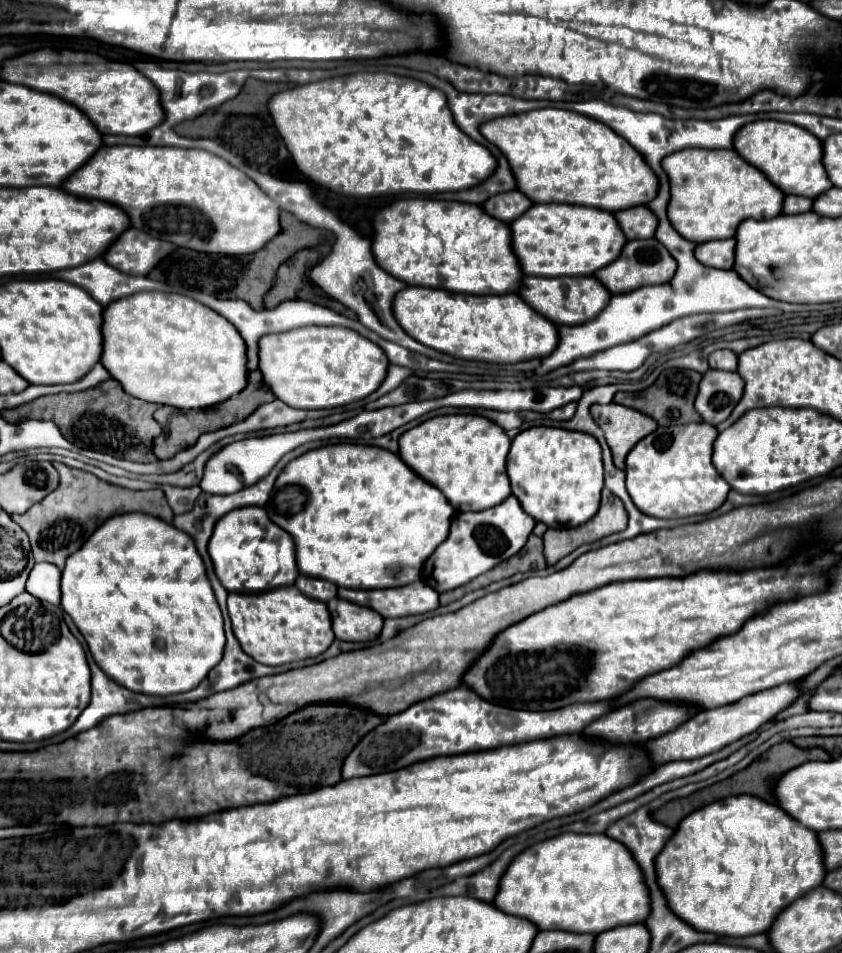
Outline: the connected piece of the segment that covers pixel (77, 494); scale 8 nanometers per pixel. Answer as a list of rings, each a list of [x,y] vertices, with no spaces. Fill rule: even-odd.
[[[53,463],[53,465],[61,475],[57,491],[49,493],[41,503],[29,507],[29,511],[25,511],[23,515],[11,515],[11,519],[29,535],[35,561],[47,561],[63,569],[67,557],[73,555],[105,519],[117,513],[141,511],[141,513],[155,515],[167,523],[173,521],[173,511],[161,489],[129,491],[129,489],[109,485],[91,473],[71,469],[63,463]]]

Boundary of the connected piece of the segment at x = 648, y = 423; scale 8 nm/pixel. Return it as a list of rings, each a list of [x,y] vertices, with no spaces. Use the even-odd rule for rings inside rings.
[[[617,403],[593,405],[591,415],[605,431],[607,445],[613,453],[613,463],[619,469],[625,467],[625,457],[633,449],[633,445],[657,429],[657,423],[649,415]]]

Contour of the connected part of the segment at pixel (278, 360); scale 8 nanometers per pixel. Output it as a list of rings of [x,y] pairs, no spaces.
[[[303,327],[263,335],[259,369],[277,399],[295,409],[331,409],[371,395],[387,375],[389,361],[381,349],[353,329]]]

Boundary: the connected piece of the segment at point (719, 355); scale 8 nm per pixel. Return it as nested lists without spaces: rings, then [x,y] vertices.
[[[721,349],[709,355],[711,369],[723,369],[723,371],[735,371],[737,369],[737,353],[731,349]]]

